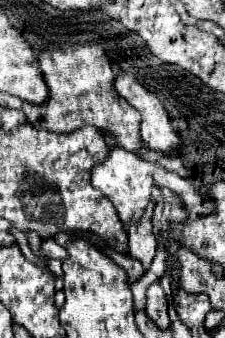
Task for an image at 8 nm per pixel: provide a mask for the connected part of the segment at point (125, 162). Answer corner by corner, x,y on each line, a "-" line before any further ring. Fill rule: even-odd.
115,147
115,149
109,153
109,159
107,159
107,161
103,161
103,163
99,163
99,165
95,165
95,167
91,169
91,185
93,185
95,189
99,189
99,191
113,203
113,207
117,209
117,213
119,213
119,217
121,217
123,223
139,221
139,219
141,219
147,203
151,201
151,187
153,187
153,185
159,187
159,189
169,189
169,191
173,191
173,195
179,197
181,205
183,205
189,213
191,213
191,211
193,211
193,213
201,211
201,195
197,193
197,189
195,189
189,181
181,179
177,173
171,173
171,171
159,167
157,163
143,161
143,159
139,159
135,153
123,151
123,149
119,149
119,147

